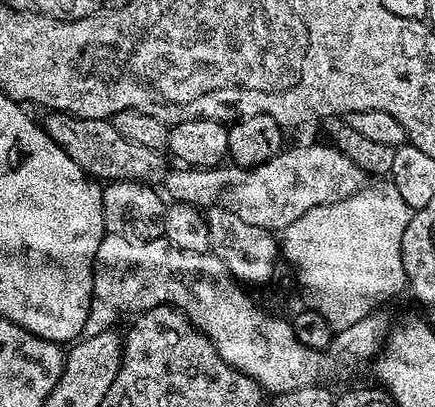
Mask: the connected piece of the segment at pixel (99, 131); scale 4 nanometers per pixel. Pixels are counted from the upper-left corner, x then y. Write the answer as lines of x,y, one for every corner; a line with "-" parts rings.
49,112
43,118
47,136
55,140
79,164
84,174
94,180
149,180
161,166
162,155
151,148
131,144
127,136
115,132
112,121
104,118
78,118
64,112

